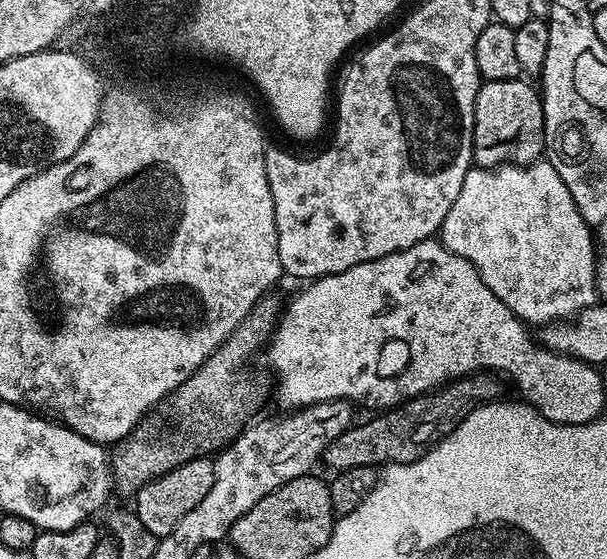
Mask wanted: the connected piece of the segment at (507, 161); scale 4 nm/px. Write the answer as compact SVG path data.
M522 78L484 82L475 98L471 134L474 166L505 167L534 163L544 154L543 103L538 90Z

